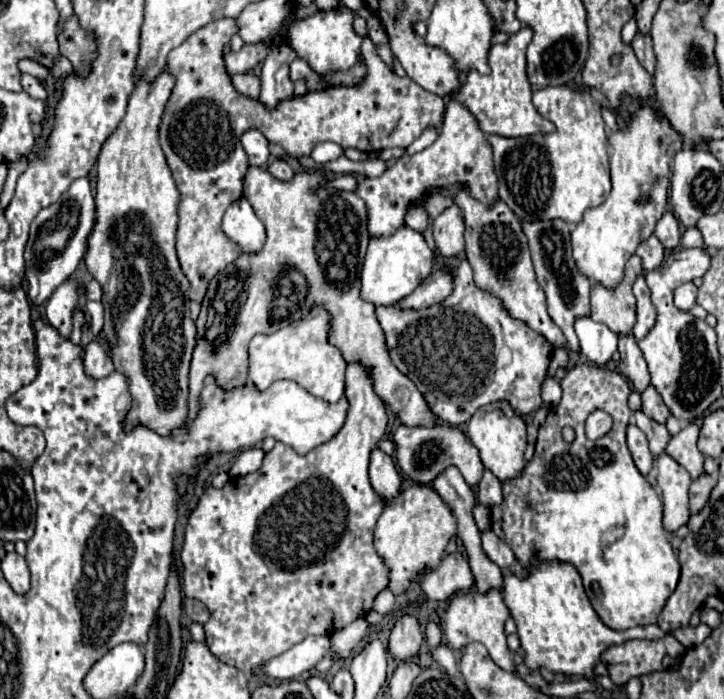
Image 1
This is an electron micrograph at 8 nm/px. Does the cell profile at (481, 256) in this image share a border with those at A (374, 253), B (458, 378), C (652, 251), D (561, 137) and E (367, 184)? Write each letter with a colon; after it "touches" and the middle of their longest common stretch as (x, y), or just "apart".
A: apart
B: touches (516, 317)
C: apart
D: touches (508, 207)
E: touches (479, 199)

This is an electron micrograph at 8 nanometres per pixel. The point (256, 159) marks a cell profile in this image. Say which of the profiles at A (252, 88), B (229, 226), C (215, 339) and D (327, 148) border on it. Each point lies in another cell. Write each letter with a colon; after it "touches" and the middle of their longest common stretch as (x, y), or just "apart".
A: apart
B: apart
C: touches (257, 166)
D: apart

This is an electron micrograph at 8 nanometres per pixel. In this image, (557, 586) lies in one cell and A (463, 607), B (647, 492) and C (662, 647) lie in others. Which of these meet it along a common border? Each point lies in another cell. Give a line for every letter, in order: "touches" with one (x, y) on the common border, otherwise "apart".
A: touches (505, 603)
B: touches (589, 598)
C: touches (632, 639)

